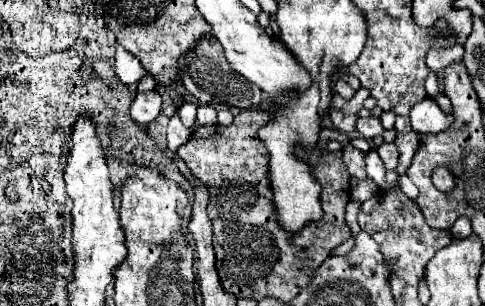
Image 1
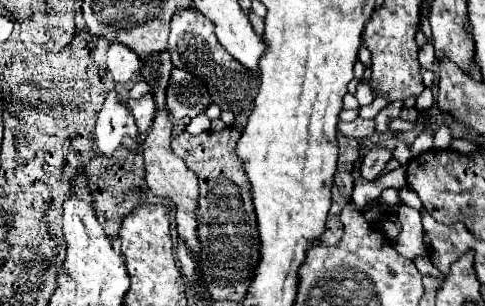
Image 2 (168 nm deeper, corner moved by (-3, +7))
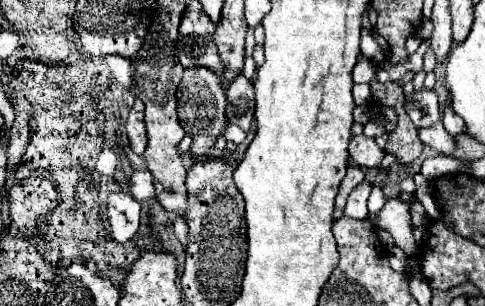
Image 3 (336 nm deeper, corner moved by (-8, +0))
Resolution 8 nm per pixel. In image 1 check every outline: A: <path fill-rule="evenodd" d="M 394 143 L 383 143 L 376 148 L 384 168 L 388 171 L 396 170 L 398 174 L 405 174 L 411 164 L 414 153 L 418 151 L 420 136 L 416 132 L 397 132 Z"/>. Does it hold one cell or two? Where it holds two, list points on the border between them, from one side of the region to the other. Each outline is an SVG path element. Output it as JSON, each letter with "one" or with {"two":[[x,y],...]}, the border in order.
{"A":{"two":[[394,142],[398,152],[395,169]]}}

